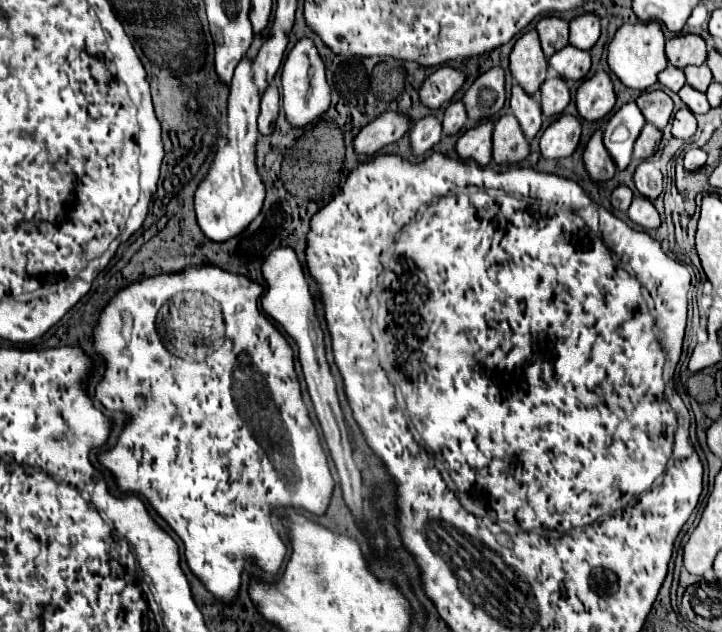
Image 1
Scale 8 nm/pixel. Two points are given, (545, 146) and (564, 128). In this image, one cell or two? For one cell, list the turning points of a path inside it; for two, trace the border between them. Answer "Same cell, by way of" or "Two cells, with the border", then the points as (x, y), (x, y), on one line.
Same cell, by way of (551, 133)

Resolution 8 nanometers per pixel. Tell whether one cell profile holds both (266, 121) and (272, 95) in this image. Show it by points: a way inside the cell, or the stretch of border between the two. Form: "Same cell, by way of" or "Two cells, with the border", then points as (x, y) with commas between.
Same cell, by way of (265, 108)

